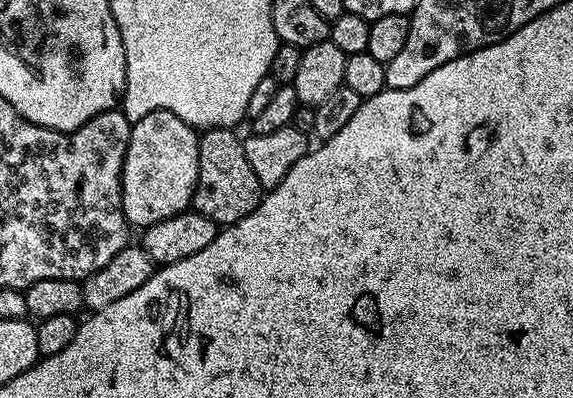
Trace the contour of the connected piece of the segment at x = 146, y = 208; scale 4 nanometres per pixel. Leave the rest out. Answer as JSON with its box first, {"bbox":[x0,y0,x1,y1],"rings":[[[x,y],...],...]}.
{"bbox":[120,110,200,227],"rings":[[[165,110],[150,112],[150,116],[142,116],[142,120],[132,123],[132,131],[128,137],[128,147],[120,173],[122,208],[129,227],[153,226],[158,224],[158,220],[166,220],[175,214],[183,214],[191,207],[196,186],[200,183],[199,147],[200,134],[197,127],[186,124],[186,120],[174,116],[174,112]]]}

